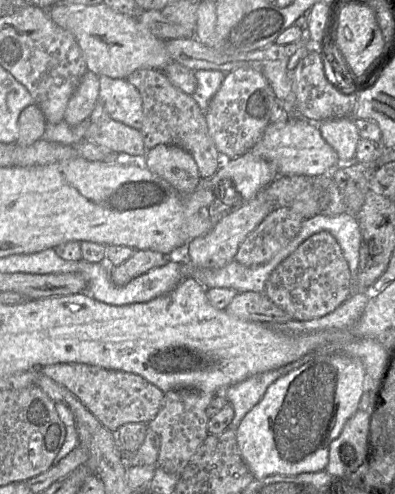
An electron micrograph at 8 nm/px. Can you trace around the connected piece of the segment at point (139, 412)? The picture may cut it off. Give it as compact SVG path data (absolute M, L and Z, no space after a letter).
M82 363L53 364L40 371L70 391L112 432L126 423L149 423L158 414L164 399L161 389L134 373Z

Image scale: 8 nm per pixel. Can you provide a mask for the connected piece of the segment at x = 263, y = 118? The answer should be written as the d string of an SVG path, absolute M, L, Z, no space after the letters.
M239 68L224 74L218 91L205 110L209 135L224 160L234 159L251 151L271 123L274 98L269 82L256 70Z

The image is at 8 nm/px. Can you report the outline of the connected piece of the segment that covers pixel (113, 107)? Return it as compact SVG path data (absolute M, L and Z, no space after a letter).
M97 76L99 81L98 101L101 102L110 119L139 130L143 122L142 100L137 89L126 79Z

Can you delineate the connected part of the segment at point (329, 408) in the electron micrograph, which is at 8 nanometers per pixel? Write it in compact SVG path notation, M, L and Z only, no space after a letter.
M314 353L309 361L274 381L236 428L242 458L254 478L325 470L329 444L358 410L364 376L363 363L356 357Z

